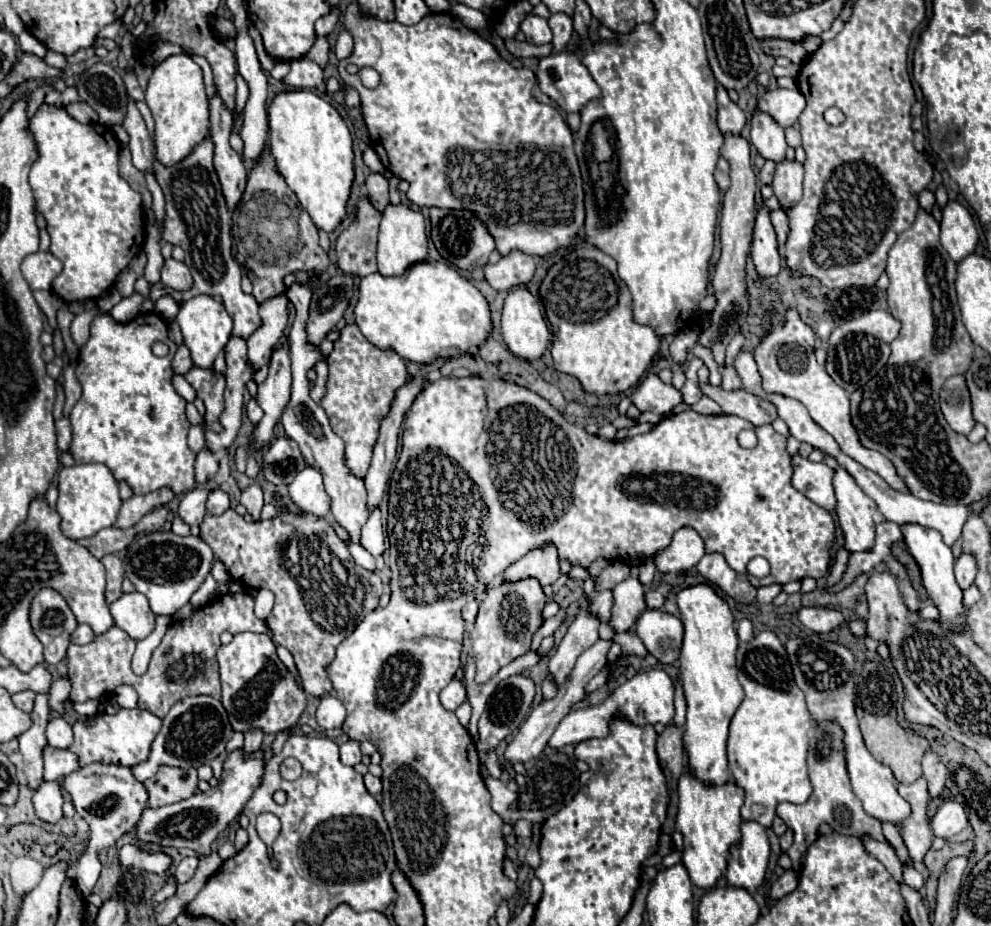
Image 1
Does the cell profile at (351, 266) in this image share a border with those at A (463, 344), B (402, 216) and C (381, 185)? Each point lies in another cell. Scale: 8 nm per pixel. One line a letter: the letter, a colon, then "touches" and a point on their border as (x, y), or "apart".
A: touches (369, 274)
B: touches (377, 242)
C: touches (374, 207)

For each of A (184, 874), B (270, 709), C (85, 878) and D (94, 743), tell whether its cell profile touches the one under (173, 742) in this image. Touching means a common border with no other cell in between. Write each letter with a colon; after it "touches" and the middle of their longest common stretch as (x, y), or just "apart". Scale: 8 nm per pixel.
A: apart
B: touches (227, 715)
C: touches (135, 777)
D: touches (148, 757)

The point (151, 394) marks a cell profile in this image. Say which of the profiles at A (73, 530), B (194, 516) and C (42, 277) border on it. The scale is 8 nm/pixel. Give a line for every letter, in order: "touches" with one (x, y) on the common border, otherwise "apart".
A: touches (101, 463)
B: touches (186, 491)
C: apart

